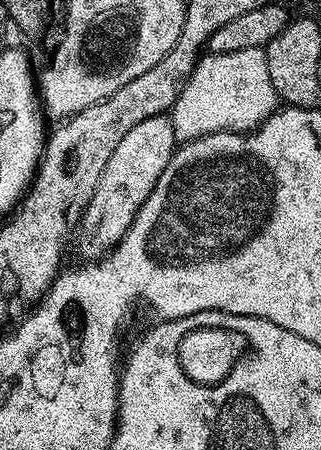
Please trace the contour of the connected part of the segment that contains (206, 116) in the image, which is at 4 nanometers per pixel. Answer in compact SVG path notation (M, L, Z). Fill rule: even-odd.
M263 48L216 52L207 54L207 57L204 55L196 63L191 76L180 89L174 107L170 109L169 119L175 131L176 141L186 142L196 140L198 136L208 136L211 132L249 132L270 118L279 103L279 95L269 78L267 54Z

